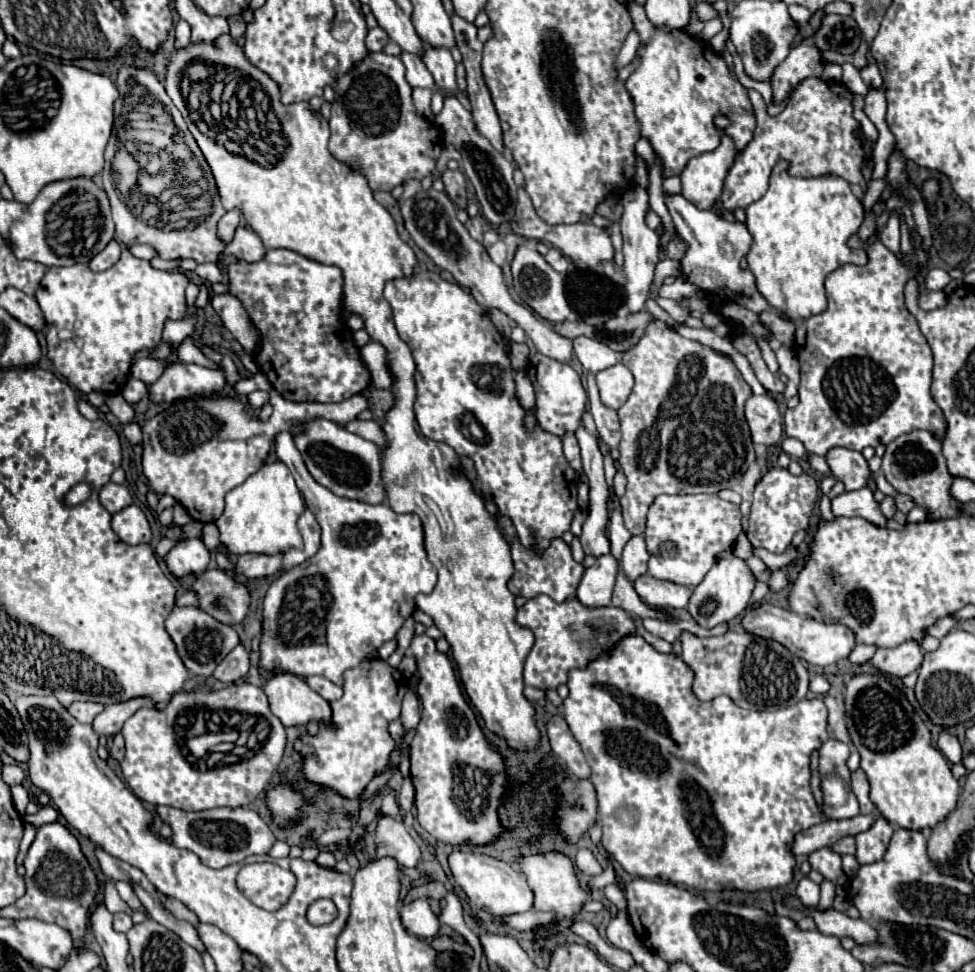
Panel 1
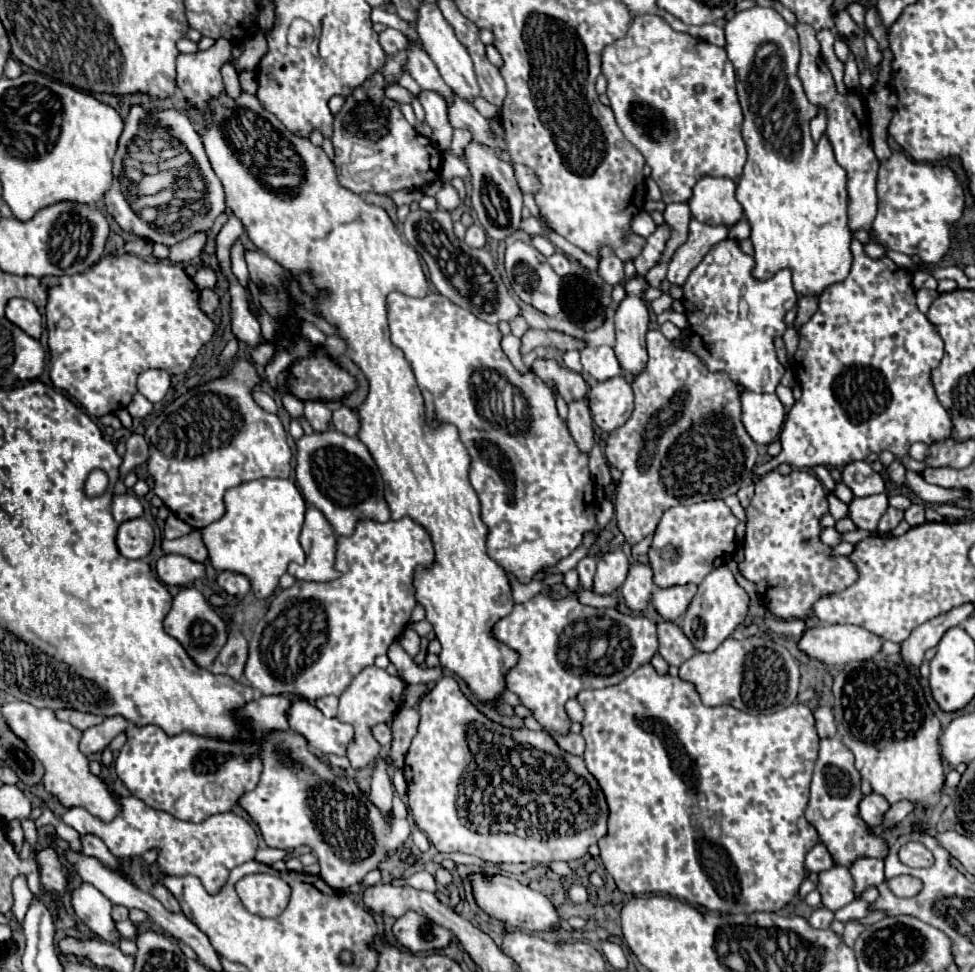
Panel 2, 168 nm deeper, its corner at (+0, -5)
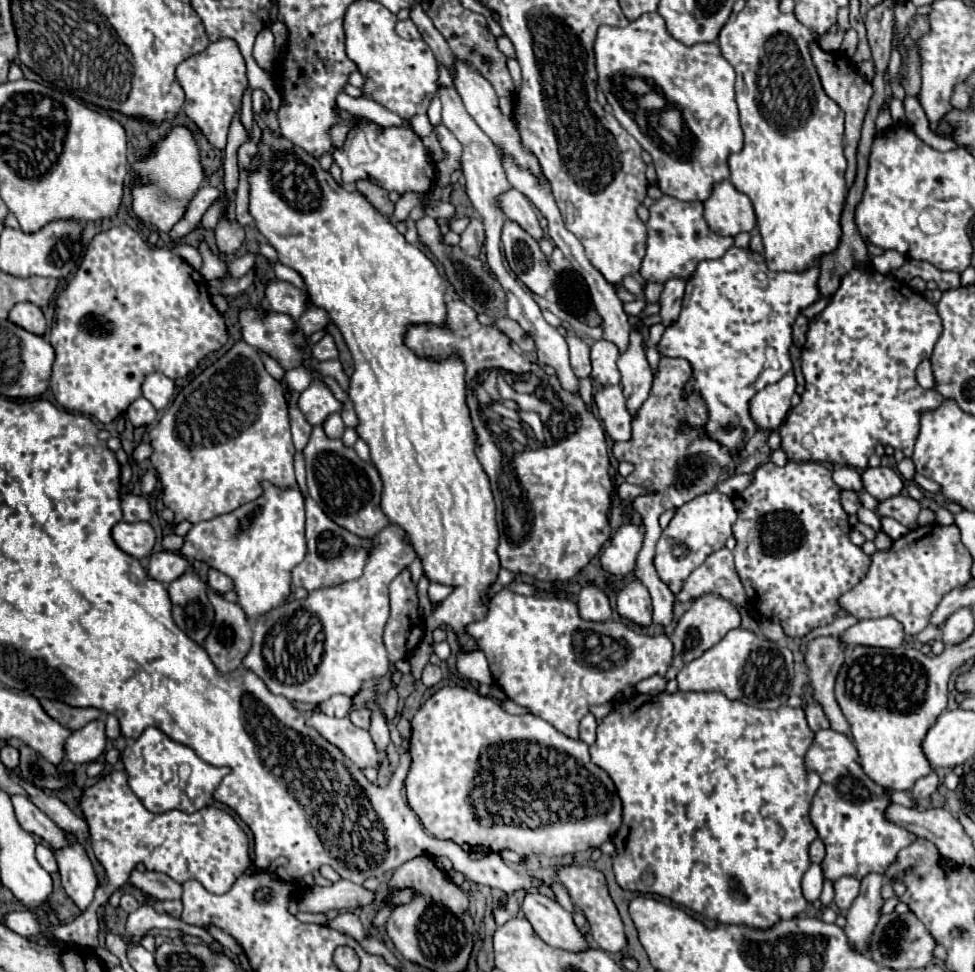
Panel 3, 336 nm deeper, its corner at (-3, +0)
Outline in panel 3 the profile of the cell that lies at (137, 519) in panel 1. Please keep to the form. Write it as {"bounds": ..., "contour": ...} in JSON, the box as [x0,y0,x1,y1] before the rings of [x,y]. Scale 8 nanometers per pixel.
{"bounds":[113,521,155,559],"contour":[[[119,521],[113,527],[113,539],[123,549],[135,559],[145,559],[151,555],[153,545],[155,545],[155,531],[151,523],[139,521],[139,523],[127,523]]]}

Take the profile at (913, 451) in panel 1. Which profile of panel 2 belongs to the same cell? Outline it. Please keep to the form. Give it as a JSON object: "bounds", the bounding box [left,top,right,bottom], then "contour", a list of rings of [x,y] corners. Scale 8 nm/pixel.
{"bounds":[888,460,906,484],"contour":[[[894,460],[894,462],[888,466],[888,476],[890,476],[892,482],[902,484],[902,482],[904,482],[904,474],[906,474],[906,470],[904,470],[904,466],[900,464],[900,460]]]}

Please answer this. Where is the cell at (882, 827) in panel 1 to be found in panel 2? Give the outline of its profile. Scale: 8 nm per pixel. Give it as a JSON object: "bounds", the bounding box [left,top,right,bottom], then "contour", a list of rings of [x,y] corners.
{"bounds":[850,858,884,898],"contour":[[[860,858],[860,862],[852,864],[850,874],[854,878],[856,898],[860,898],[866,888],[878,886],[884,882],[884,862],[876,858]]]}

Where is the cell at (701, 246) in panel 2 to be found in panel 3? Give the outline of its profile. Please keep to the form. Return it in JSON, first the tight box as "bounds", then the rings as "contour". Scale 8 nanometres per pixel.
{"bounds":[659,277,685,325],"contour":[[[673,277],[665,283],[665,289],[663,289],[661,301],[659,301],[663,325],[671,325],[673,321],[677,321],[679,311],[681,311],[683,291],[685,291],[685,279],[683,277]]]}

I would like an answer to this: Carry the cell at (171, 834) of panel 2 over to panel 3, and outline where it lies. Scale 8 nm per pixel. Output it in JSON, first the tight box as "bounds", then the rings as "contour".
{"bounds":[77,771,253,909],"contour":[[[113,771],[113,773],[105,775],[93,787],[87,787],[77,803],[77,809],[89,825],[89,831],[91,831],[89,841],[93,845],[93,851],[109,875],[109,885],[99,887],[99,891],[95,893],[95,899],[93,899],[95,909],[99,905],[107,903],[109,895],[129,879],[129,875],[137,867],[137,863],[145,863],[147,871],[165,873],[171,879],[175,879],[177,883],[197,879],[207,891],[217,893],[217,895],[227,893],[231,889],[231,885],[235,883],[235,879],[241,873],[245,873],[245,869],[249,869],[253,865],[253,859],[249,857],[249,839],[247,839],[245,831],[239,827],[239,823],[227,811],[217,809],[217,807],[203,807],[201,811],[191,813],[191,815],[183,813],[183,811],[167,811],[167,813],[155,815],[149,809],[145,809],[145,805],[139,801],[139,797],[131,791],[125,771]]]}

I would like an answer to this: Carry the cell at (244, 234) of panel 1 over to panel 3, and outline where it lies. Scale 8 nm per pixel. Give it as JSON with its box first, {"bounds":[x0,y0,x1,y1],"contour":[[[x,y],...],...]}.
{"bounds":[265,279,305,321],"contour":[[[273,279],[265,285],[265,299],[275,313],[291,315],[295,321],[305,313],[305,295],[291,283]]]}

